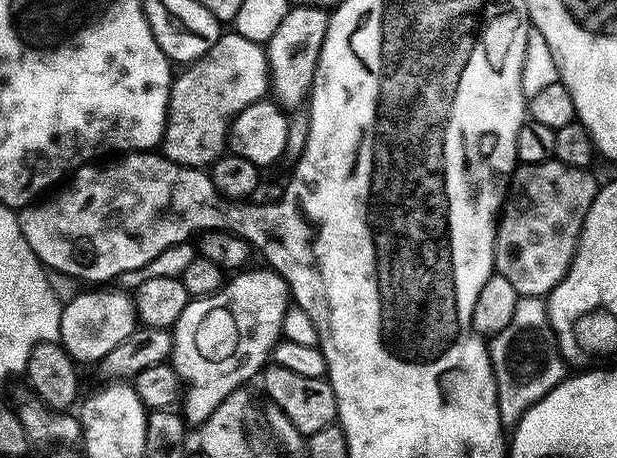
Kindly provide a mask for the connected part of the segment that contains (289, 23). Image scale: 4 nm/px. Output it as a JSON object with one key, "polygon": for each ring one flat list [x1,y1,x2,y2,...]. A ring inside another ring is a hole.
{"polygon":[[289,7,286,18,282,18,282,26,278,26,278,30,274,30,274,34,268,39,266,45,268,66,274,66,274,78,276,78,270,85,270,92,275,103,285,110,296,108,303,100,305,103,309,99,322,42,326,38,328,18,329,13,323,8]]}

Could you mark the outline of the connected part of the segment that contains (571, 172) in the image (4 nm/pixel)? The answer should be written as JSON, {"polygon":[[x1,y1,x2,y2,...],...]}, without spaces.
{"polygon":[[558,159,541,164,520,164,512,173,508,195,502,205,496,226,496,250,494,253,495,271,524,298,544,298,547,292,559,289,572,255,576,252,576,242,584,225,586,214,594,202,598,183,588,168,566,166]]}

